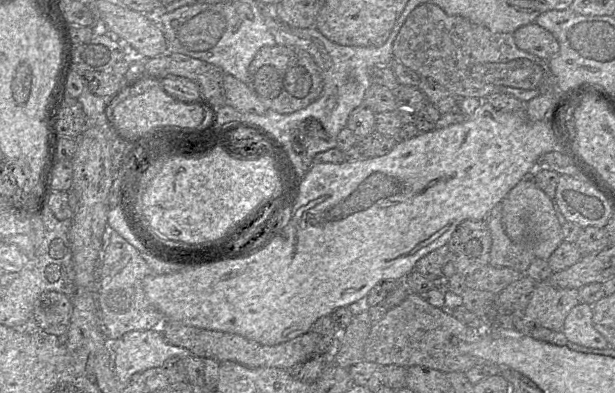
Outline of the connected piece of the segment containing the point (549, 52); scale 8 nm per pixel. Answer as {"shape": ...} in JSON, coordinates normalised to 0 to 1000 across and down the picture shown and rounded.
{"shape":[[[872,59],[846,69],[834,92],[844,125],[888,155],[899,148],[911,125],[899,87]]]}

